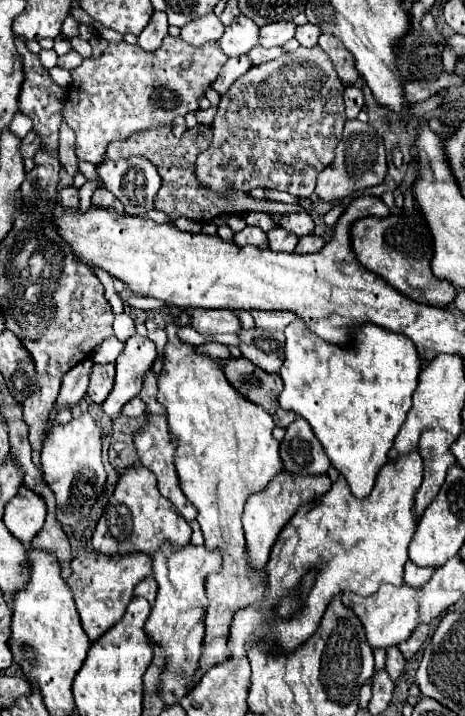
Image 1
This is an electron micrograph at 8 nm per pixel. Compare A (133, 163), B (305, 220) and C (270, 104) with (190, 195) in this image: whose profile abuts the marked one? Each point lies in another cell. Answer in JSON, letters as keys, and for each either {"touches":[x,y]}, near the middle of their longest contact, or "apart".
{"A":{"touches":[151,163]},"B":{"touches":[295,211]},"C":{"touches":[200,183]}}

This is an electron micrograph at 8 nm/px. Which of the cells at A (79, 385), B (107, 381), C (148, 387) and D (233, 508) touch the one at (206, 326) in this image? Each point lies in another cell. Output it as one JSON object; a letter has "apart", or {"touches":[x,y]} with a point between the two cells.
{"A":"apart","B":"apart","C":"apart","D":{"touches":[189,317]}}

